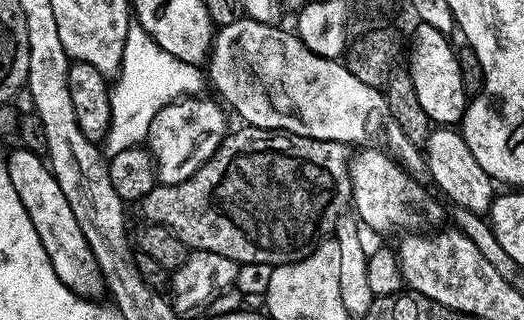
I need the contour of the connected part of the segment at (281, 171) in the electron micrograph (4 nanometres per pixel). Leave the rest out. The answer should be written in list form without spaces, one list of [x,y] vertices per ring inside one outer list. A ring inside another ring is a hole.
[[[244,125],[239,128],[234,131],[232,129],[225,136],[220,146],[197,167],[194,175],[190,175],[182,183],[174,183],[173,185],[158,183],[146,196],[141,198],[138,202],[138,208],[140,208],[141,215],[144,216],[143,220],[150,225],[166,227],[166,231],[178,235],[180,242],[187,245],[189,250],[214,251],[214,255],[222,255],[244,267],[247,267],[247,265],[275,267],[277,265],[288,265],[291,261],[300,261],[335,230],[336,221],[340,214],[349,208],[352,199],[352,180],[348,174],[349,146],[340,141],[323,141],[322,139],[310,139],[293,133],[281,133],[279,129],[259,129],[253,125]]]

